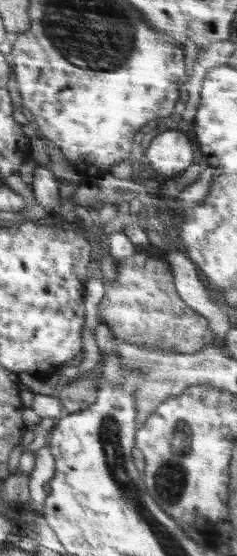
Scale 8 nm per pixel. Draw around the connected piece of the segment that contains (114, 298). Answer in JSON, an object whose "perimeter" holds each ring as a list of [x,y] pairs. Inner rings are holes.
{"perimeter":[[[141,248],[138,249],[138,252],[130,258],[116,262],[117,278],[102,278],[105,293],[98,304],[98,315],[102,323],[119,341],[126,341],[140,348],[158,350],[158,352],[192,354],[212,345],[218,338],[209,330],[206,317],[196,312],[193,307],[189,307],[180,298],[170,264],[165,262],[164,257],[151,257],[144,250],[140,250]]]}

